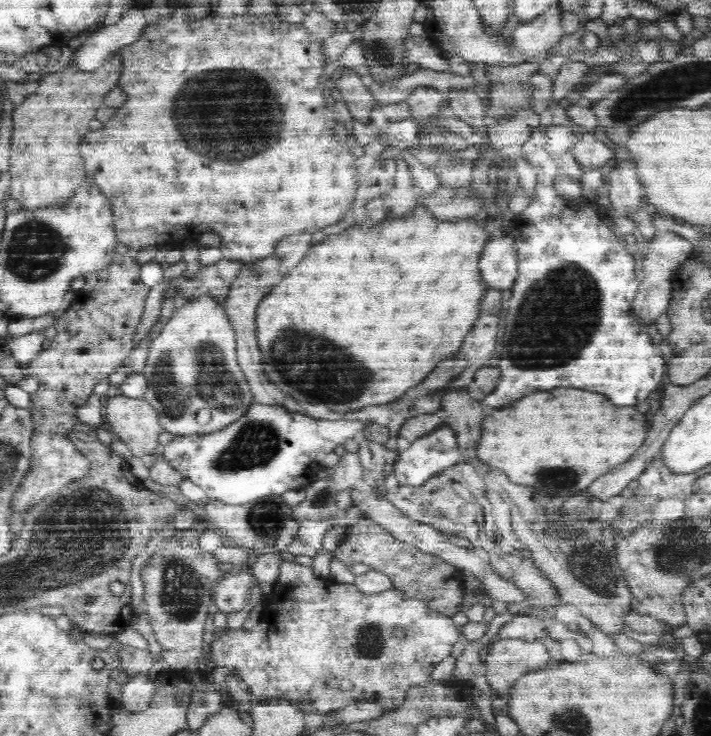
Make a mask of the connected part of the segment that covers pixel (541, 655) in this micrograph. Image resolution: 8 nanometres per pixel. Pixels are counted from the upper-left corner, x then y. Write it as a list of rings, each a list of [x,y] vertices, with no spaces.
[[[502,638],[492,642],[486,656],[485,676],[494,694],[507,694],[524,673],[554,664],[538,639]]]

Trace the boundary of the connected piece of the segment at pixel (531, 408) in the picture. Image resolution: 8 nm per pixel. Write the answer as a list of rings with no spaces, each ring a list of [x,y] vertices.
[[[558,388],[530,394],[502,410],[494,409],[482,422],[478,456],[502,468],[512,482],[544,486],[564,499],[585,491],[610,466],[628,460],[642,446],[650,426],[634,406],[614,406],[604,394]]]

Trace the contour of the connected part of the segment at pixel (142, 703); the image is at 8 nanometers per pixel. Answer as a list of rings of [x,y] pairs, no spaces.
[[[148,674],[122,679],[121,685],[122,708],[130,712],[146,710],[154,694],[154,681],[148,677]]]

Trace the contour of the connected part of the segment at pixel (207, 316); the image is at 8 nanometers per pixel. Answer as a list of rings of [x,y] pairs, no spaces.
[[[212,293],[177,303],[176,312],[152,341],[143,370],[148,381],[144,398],[159,412],[165,431],[175,436],[212,433],[242,418],[252,402],[252,393],[236,358],[236,339],[226,309]]]

